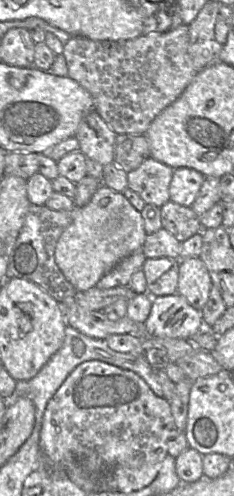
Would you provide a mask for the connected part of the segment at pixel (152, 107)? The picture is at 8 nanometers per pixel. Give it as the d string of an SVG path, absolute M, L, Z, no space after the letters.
M189 26L123 41L71 36L63 44L68 76L92 96L94 110L116 134L145 134L152 121L191 83L197 70L188 52Z

